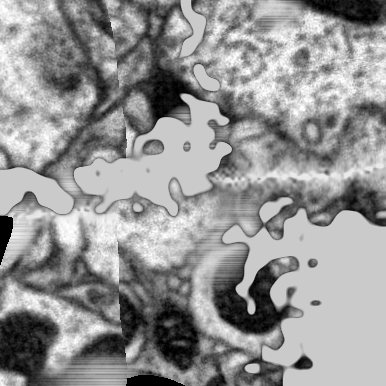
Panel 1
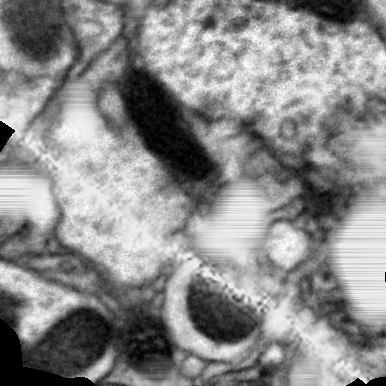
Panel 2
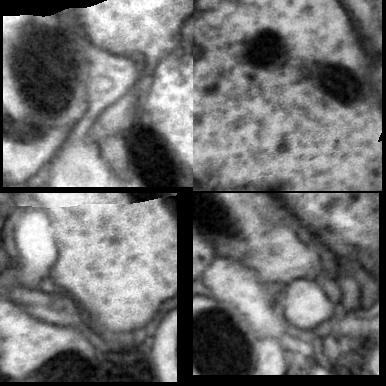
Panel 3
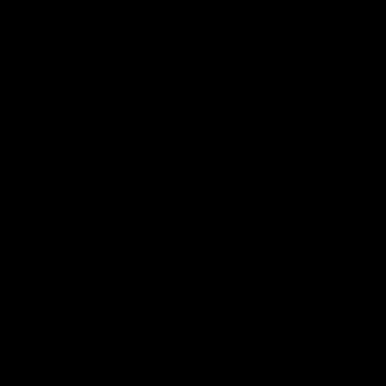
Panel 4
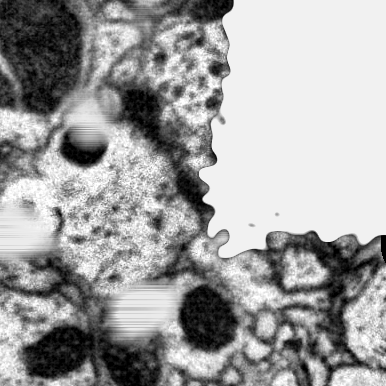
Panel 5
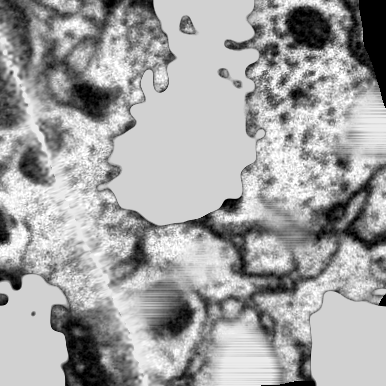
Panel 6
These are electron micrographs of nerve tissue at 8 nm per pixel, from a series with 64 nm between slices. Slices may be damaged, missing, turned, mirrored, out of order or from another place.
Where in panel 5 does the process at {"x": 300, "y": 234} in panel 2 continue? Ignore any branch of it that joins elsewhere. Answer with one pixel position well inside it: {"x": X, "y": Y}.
{"x": 300, "y": 268}

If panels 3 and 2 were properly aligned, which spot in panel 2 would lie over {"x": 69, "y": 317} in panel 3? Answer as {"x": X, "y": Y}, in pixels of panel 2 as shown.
{"x": 78, "y": 278}

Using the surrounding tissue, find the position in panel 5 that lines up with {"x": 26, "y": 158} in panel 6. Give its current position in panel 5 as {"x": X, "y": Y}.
{"x": 61, "y": 143}

